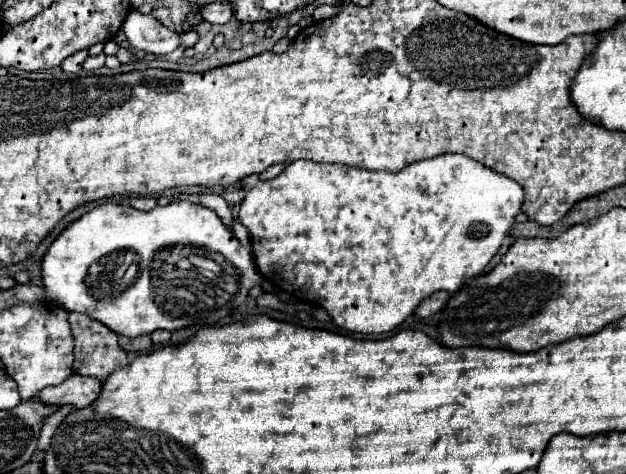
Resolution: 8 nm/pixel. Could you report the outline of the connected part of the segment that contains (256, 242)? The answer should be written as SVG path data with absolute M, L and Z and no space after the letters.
M447 153L439 155L433 159L419 161L415 165L405 167L399 173L387 173L387 171L363 171L357 167L347 167L347 165L331 165L331 163L315 163L315 161L295 161L285 167L285 171L271 179L271 181L259 181L243 199L243 205L239 209L239 219L241 223L249 229L251 233L251 247L253 247L253 257L257 263L257 269L261 271L263 277L269 281L275 279L275 285L279 285L283 291L297 295L297 299L307 299L319 307L323 307L333 321L347 331L355 333L387 333L399 327L417 307L423 303L427 297L431 297L435 291L449 291L455 293L459 287L471 279L475 279L487 263L493 259L493 255L499 251L503 239L509 235L515 217L521 211L523 205L523 187L509 179L507 175L499 175L497 171L485 167L483 163L477 163L475 159L463 155L463 153Z

